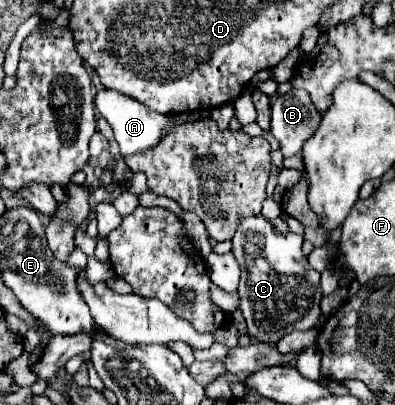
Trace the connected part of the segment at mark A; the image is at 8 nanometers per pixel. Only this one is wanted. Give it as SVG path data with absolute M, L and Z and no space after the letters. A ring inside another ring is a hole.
M102 89L96 93L96 99L94 99L100 115L112 125L114 129L114 139L118 141L118 147L120 147L120 153L122 157L128 157L128 155L136 155L136 153L142 153L150 147L154 147L154 143L158 143L162 139L162 135L166 135L166 131L170 127L178 127L182 123L190 123L196 119L196 115L188 115L188 113L180 113L180 115L162 115L162 113L156 113L156 111L150 111L146 109L142 103L126 97L126 95L120 95L116 91L108 91L108 89Z

